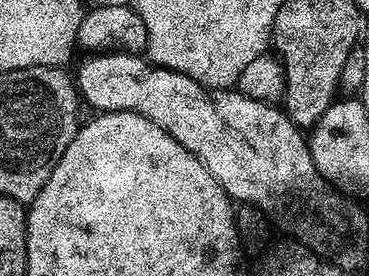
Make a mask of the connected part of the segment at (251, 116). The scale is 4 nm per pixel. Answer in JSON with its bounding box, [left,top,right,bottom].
[74,51,320,211]

